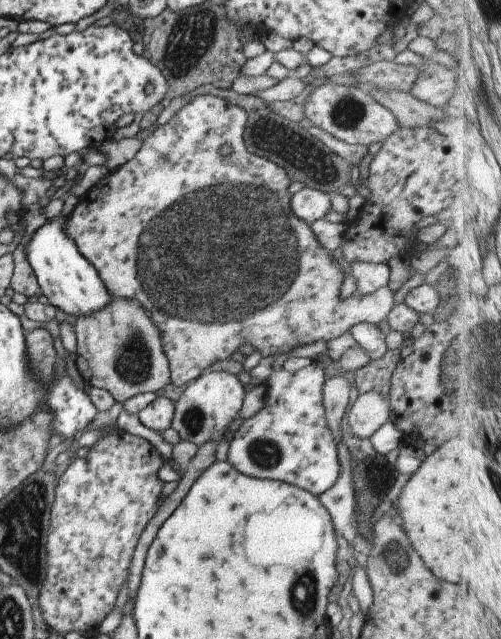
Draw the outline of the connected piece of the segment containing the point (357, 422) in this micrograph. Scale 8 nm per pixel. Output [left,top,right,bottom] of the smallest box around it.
[349,392,389,439]

